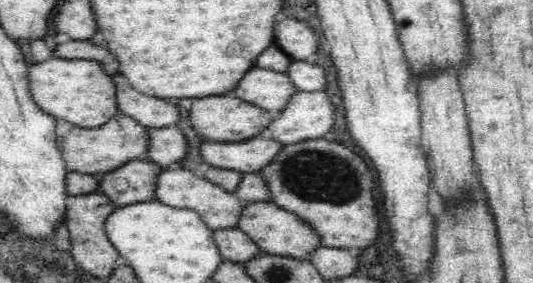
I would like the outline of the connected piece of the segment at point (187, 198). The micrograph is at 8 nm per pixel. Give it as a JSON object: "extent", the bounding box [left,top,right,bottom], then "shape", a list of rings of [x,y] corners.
{"extent":[153,167,244,231],"shape":[[[180,167],[177,170],[163,168],[155,178],[153,200],[165,206],[192,210],[199,214],[201,221],[212,231],[235,227],[242,214],[244,202],[234,193],[227,192],[223,187],[209,182],[205,177],[197,177],[193,170]]]}

